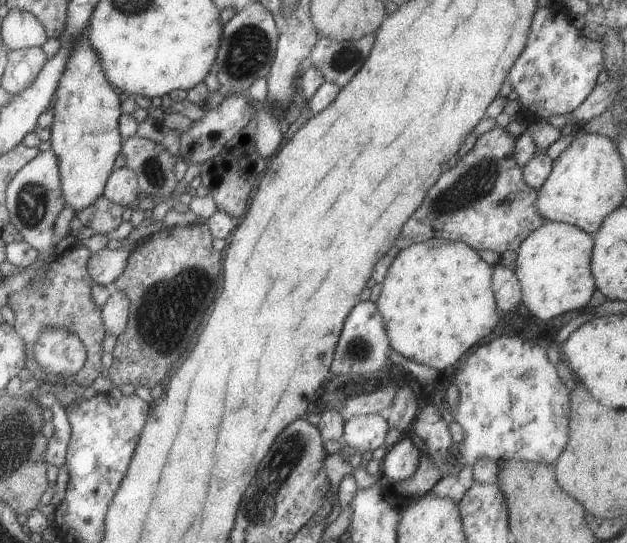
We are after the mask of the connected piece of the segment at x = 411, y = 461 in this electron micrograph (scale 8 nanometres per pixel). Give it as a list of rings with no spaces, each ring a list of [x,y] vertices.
[[[400,439],[383,455],[382,473],[388,480],[397,482],[414,475],[418,465],[419,449],[414,447],[411,439]]]

